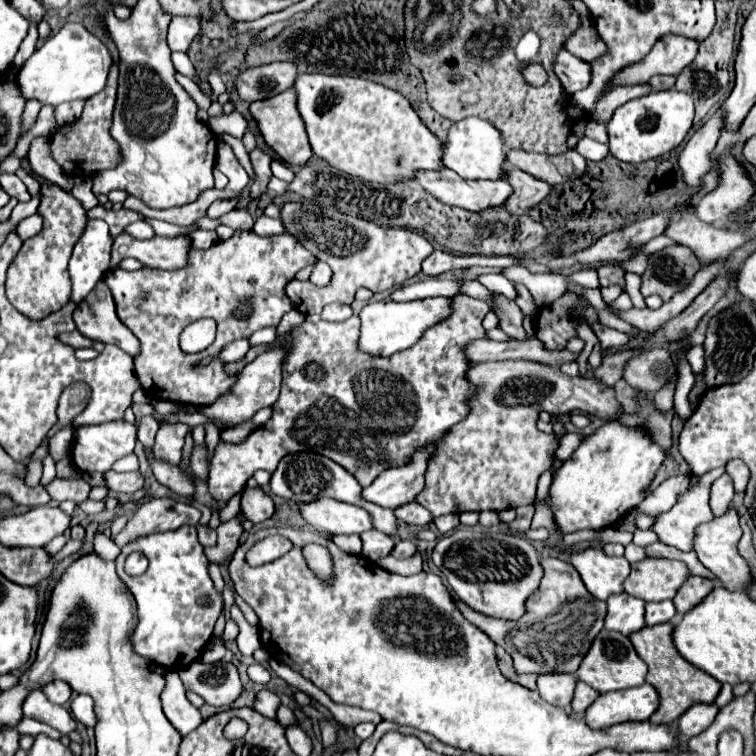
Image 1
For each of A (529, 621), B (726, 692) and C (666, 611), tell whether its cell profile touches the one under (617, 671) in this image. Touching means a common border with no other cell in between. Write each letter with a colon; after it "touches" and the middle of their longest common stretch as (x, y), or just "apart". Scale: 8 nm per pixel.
A: touches (588, 650)
B: apart
C: apart

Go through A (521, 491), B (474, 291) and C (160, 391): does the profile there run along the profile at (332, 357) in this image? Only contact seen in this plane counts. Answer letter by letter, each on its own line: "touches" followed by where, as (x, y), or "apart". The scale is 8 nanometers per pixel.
A: touches (468, 402)
B: touches (473, 297)
C: touches (227, 372)

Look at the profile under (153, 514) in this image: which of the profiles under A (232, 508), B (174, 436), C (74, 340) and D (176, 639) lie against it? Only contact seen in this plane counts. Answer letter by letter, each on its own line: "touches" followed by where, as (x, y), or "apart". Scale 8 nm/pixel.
A: apart
B: apart
C: apart
D: touches (159, 532)

